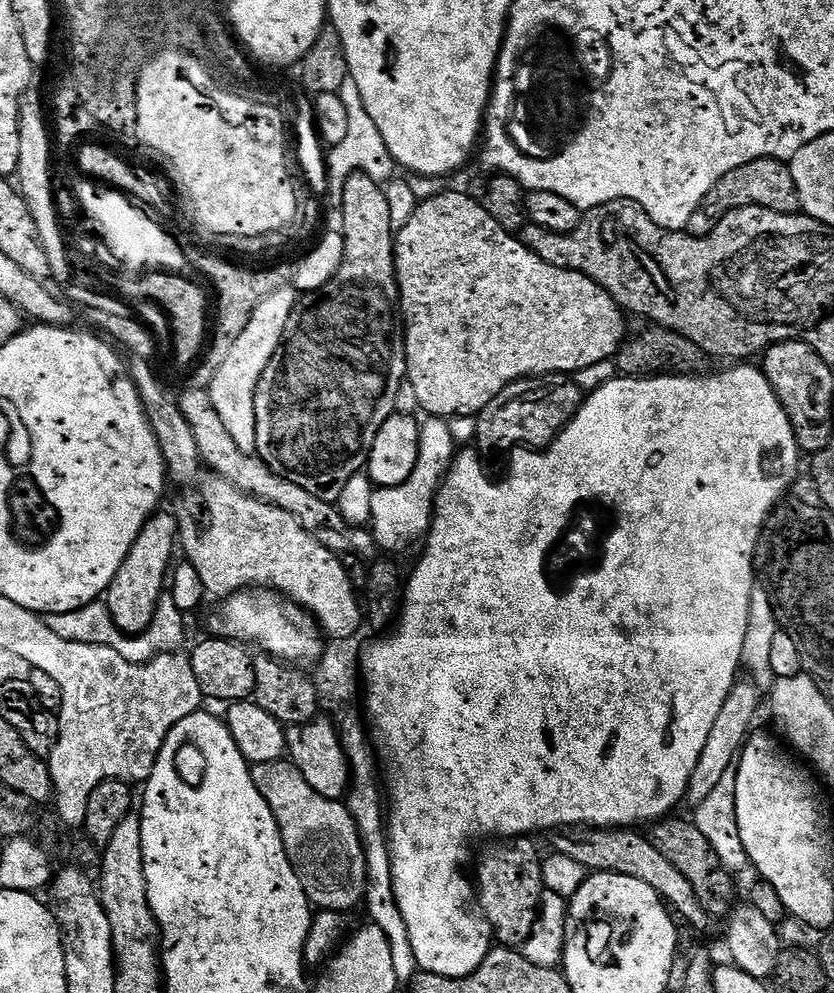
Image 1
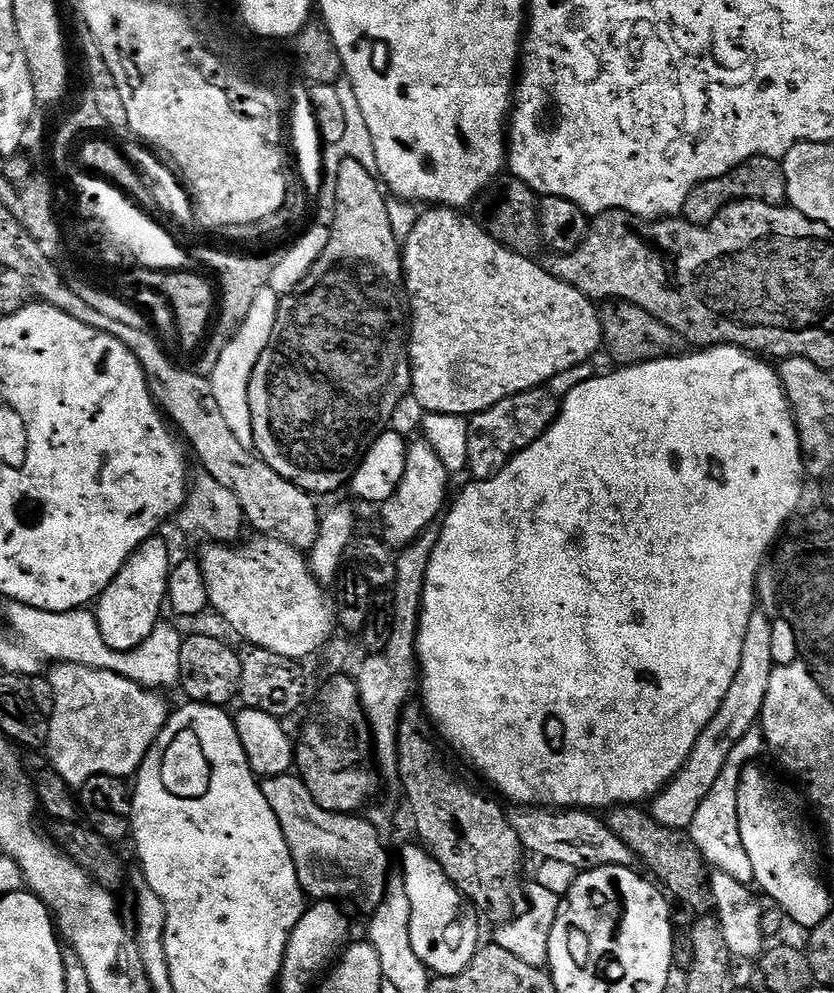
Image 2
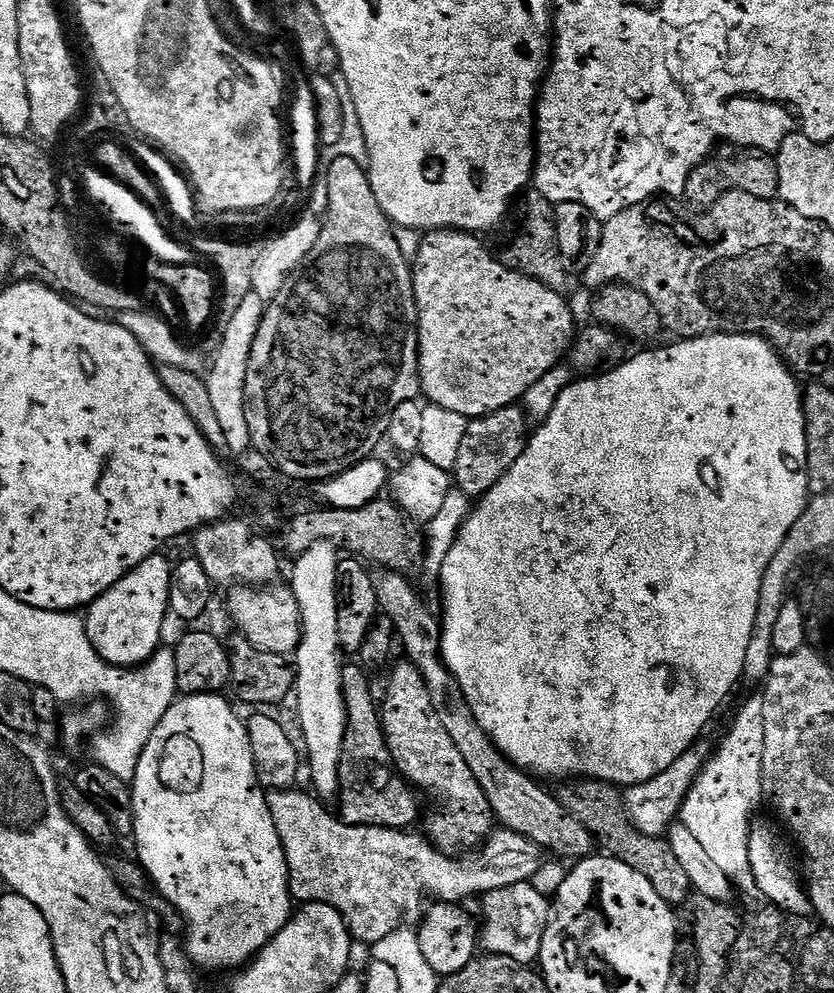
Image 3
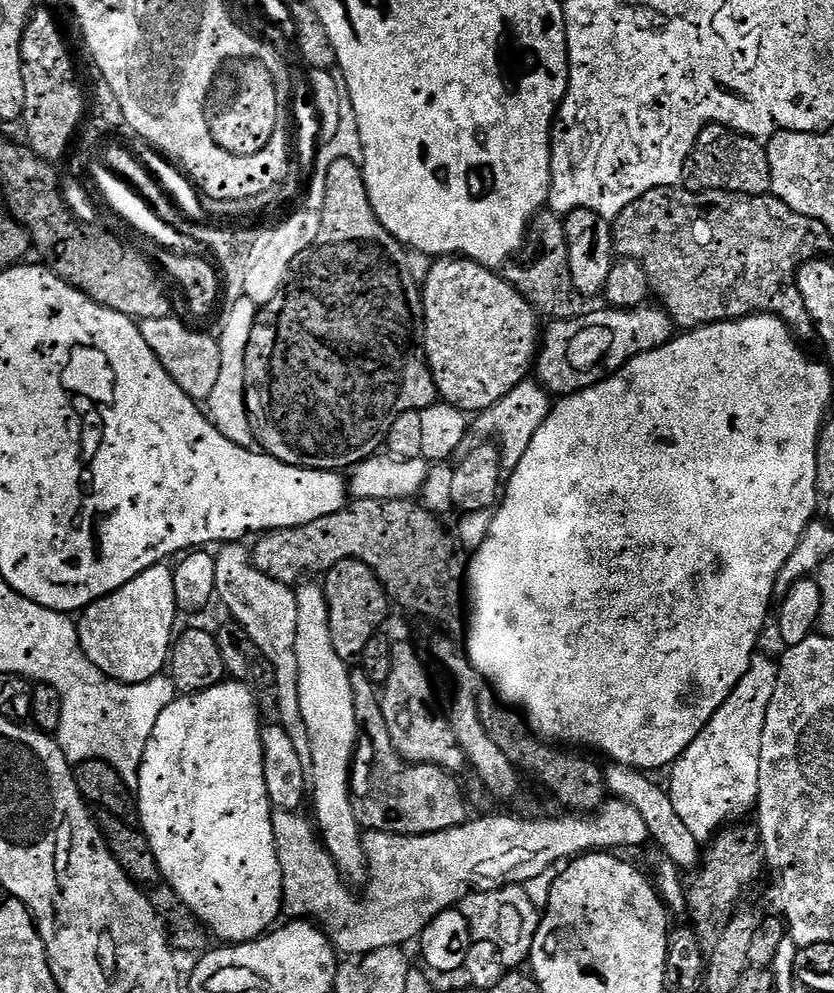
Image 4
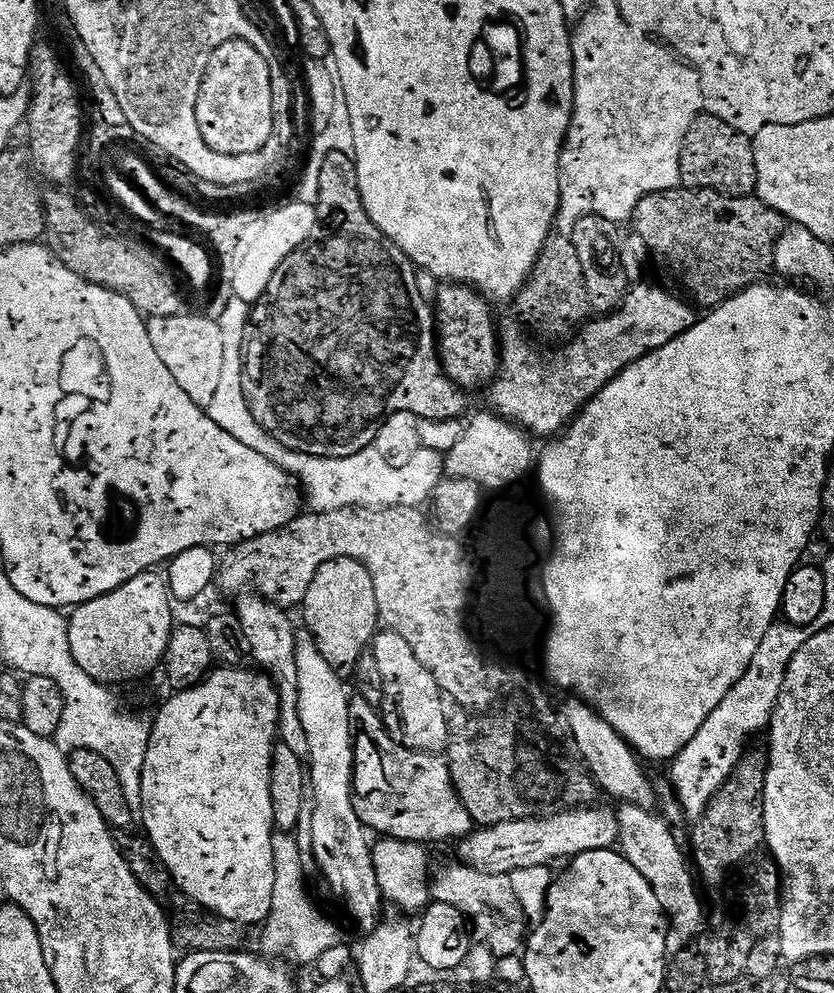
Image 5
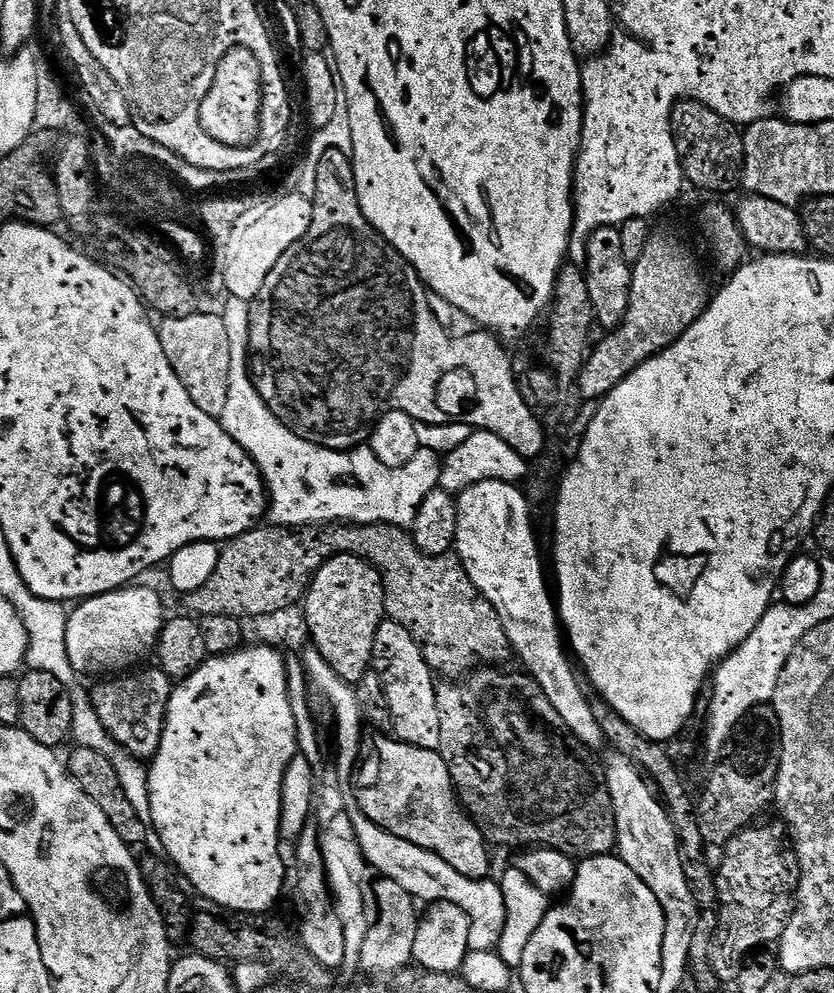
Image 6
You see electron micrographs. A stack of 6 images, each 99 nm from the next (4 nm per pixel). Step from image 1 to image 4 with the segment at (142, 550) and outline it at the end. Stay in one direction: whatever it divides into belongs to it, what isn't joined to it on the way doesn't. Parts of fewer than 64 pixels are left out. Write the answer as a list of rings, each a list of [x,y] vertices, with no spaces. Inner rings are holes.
[[[161,562],[142,570],[142,574],[126,582],[126,586],[110,593],[109,596],[96,600],[79,613],[76,633],[80,639],[80,648],[84,652],[84,658],[89,660],[95,668],[102,670],[104,676],[109,676],[120,684],[137,684],[153,680],[155,676],[165,671],[169,663],[174,643],[172,627],[176,624],[178,609],[174,598],[173,569],[167,568],[168,566],[167,563]]]

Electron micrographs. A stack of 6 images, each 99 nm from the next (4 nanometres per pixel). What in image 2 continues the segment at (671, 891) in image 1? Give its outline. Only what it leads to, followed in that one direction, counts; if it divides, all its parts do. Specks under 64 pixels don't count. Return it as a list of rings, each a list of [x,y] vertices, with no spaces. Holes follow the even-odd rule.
[[[516,806],[508,812],[508,821],[514,826],[518,838],[522,842],[525,853],[536,855],[540,860],[550,862],[566,862],[576,868],[577,873],[589,872],[592,868],[602,866],[622,866],[632,868],[637,863],[637,858],[618,834],[610,830],[610,826],[595,811],[581,810],[579,808],[565,808],[557,810],[551,806]]]

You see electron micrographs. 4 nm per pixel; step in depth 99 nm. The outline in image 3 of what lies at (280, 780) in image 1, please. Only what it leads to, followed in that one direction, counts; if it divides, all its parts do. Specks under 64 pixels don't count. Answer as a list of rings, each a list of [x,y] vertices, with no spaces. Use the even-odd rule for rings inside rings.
[[[296,791],[267,793],[270,814],[274,818],[274,826],[286,854],[292,899],[304,904],[334,906],[334,910],[338,910],[338,914],[342,914],[342,918],[348,923],[348,933],[352,935],[353,941],[360,943],[361,940],[365,946],[377,944],[382,938],[386,938],[386,934],[401,928],[405,923],[404,916],[412,916],[416,911],[419,913],[425,907],[424,900],[454,904],[464,902],[467,896],[479,897],[485,892],[523,884],[531,881],[532,875],[540,869],[542,863],[542,849],[534,842],[522,838],[522,834],[507,830],[493,831],[479,847],[457,858],[435,848],[431,840],[423,835],[411,836],[413,833],[408,830],[345,824],[339,815],[332,813],[331,816],[324,809],[327,807],[315,795],[307,796],[304,792]]]

